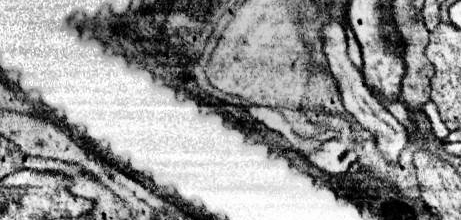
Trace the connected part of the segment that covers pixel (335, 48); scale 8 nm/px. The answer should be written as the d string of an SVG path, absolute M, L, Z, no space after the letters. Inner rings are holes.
M332 21L330 25L324 27L324 39L326 39L326 43L324 43L324 55L326 55L326 59L328 59L328 65L330 65L332 75L334 75L336 81L338 81L338 89L340 89L342 103L344 103L346 111L352 113L352 115L358 119L358 123L360 123L362 127L370 129L370 131L376 135L376 139L378 139L378 149L384 153L384 157L386 157L390 163L394 163L394 161L398 159L400 151L404 149L406 141L408 141L406 129L404 129L404 127L394 119L394 115L390 115L390 113L386 111L386 107L370 93L370 89L368 89L368 87L364 85L364 81L362 81L362 73L350 63L350 59L348 59L348 55L346 55L346 35L344 35L344 27L342 27L340 23Z

